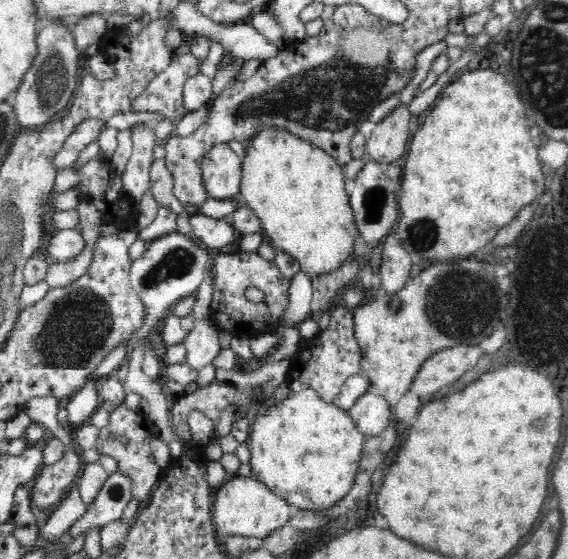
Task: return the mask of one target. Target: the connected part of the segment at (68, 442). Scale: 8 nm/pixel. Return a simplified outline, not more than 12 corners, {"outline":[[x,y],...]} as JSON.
{"outline":[[34,397],[24,410],[32,422],[79,453],[75,433],[58,420],[63,402]]}

